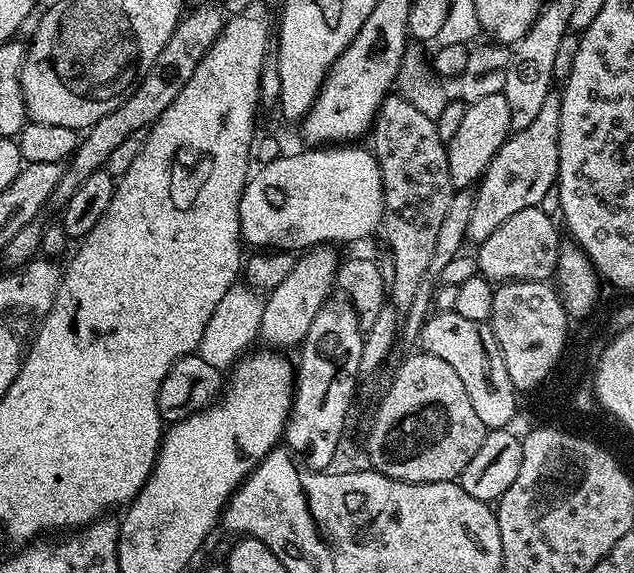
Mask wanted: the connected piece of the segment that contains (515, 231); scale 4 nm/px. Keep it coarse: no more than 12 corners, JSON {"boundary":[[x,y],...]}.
{"boundary":[[533,205],[477,246],[491,283],[555,276],[559,226]]}

